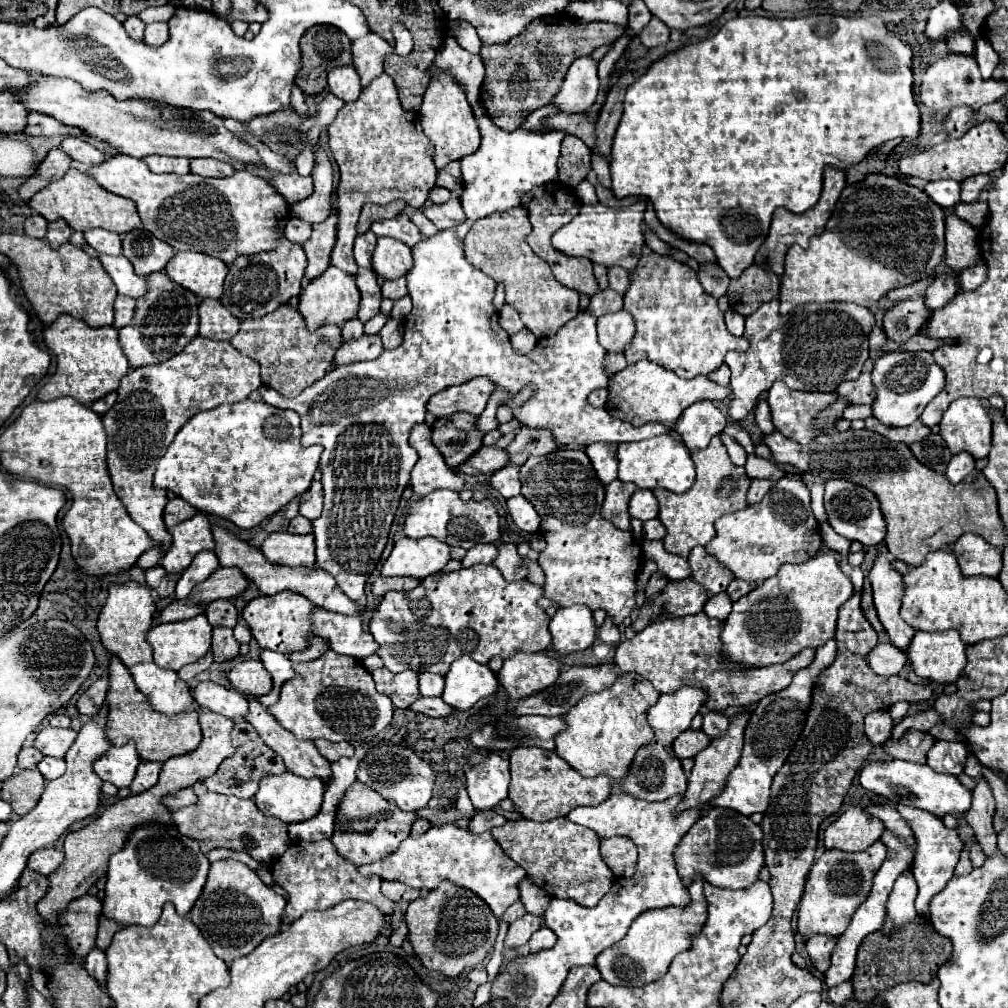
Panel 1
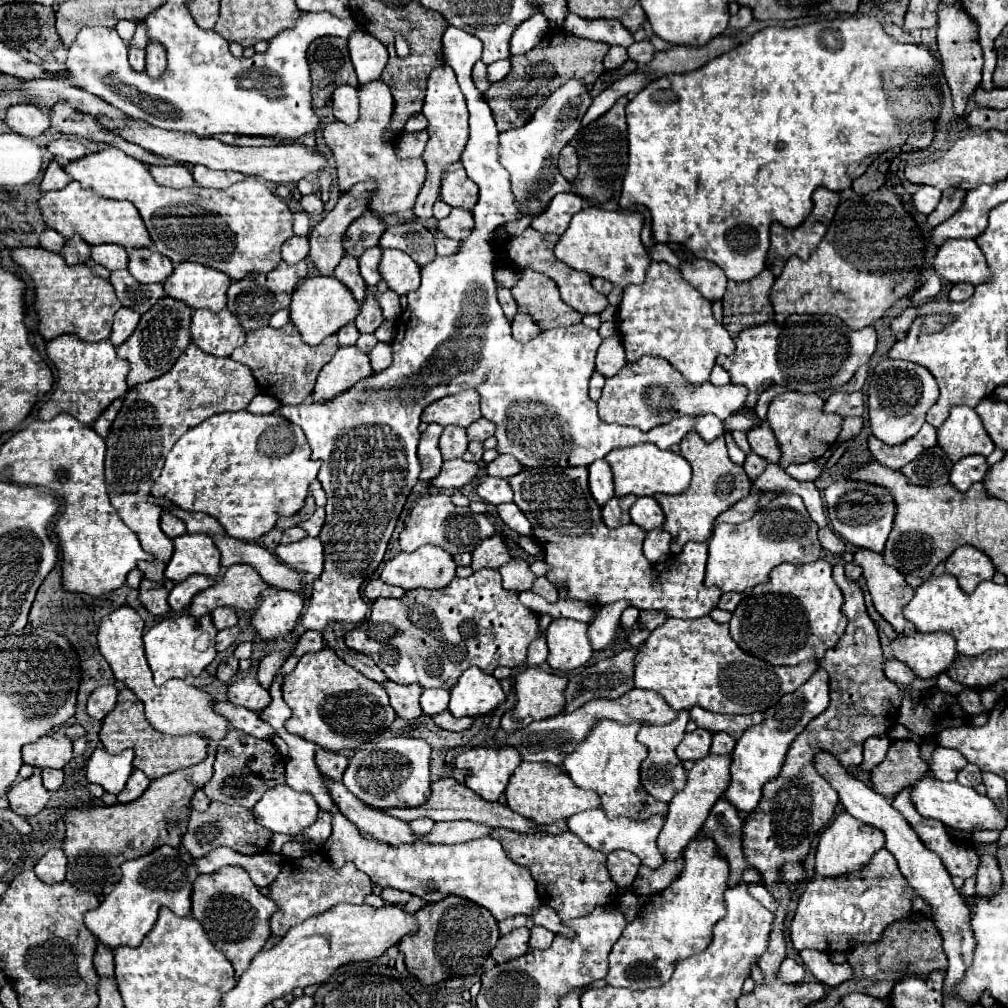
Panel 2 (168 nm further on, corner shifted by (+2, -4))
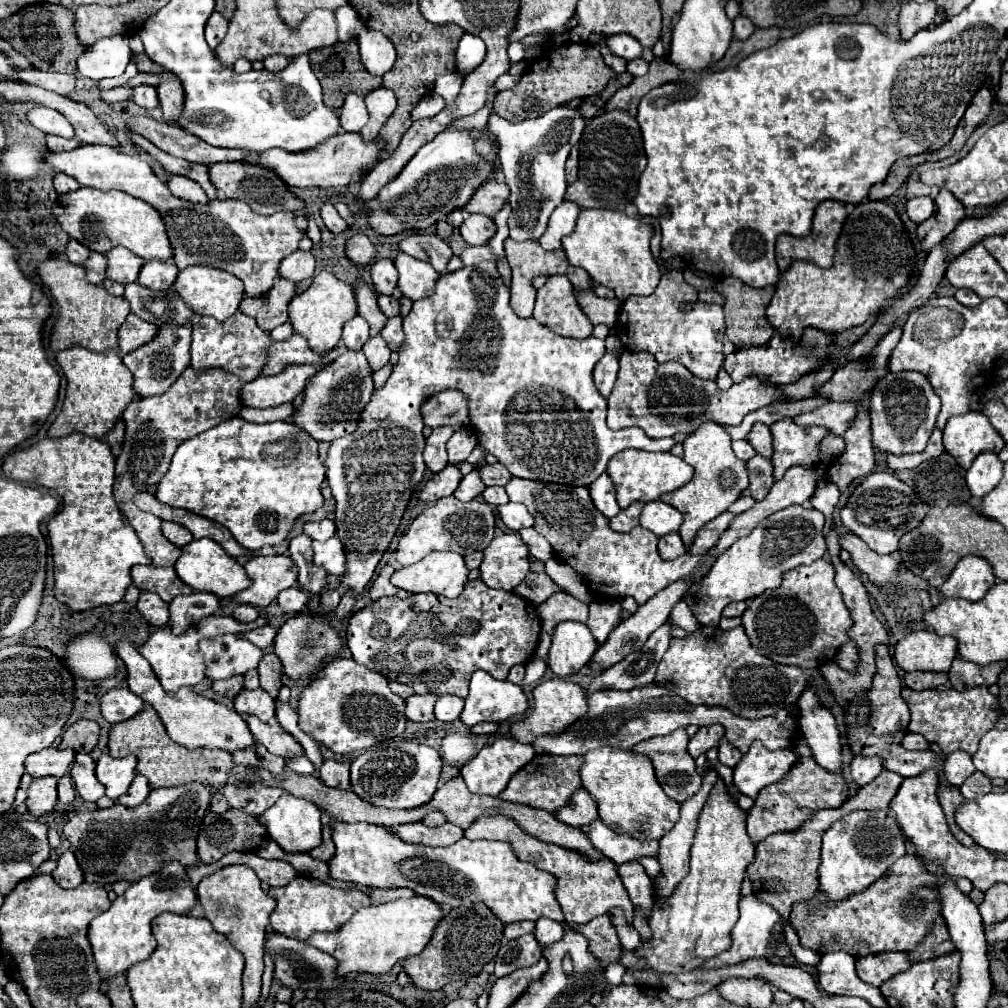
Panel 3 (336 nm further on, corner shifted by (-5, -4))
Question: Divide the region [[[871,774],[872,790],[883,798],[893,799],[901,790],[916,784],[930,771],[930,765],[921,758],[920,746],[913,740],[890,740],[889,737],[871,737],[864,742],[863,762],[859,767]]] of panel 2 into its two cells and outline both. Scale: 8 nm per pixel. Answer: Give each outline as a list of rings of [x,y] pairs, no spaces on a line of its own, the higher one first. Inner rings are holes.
[[[871,737],[864,742],[863,762],[860,769],[863,772],[871,772],[877,764],[885,759],[888,748],[891,745],[889,737]]]
[[[891,740],[887,756],[871,770],[872,790],[893,799],[901,790],[916,784],[929,773],[930,765],[921,758],[920,746],[913,740]]]

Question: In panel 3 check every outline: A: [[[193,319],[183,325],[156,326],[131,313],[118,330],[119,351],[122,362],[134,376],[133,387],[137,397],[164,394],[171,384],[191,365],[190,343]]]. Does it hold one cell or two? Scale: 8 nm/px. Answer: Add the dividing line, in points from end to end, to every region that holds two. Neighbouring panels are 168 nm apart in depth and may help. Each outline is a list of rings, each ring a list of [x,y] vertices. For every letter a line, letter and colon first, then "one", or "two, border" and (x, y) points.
A: two, border (159, 326), (153, 337), (122, 356)

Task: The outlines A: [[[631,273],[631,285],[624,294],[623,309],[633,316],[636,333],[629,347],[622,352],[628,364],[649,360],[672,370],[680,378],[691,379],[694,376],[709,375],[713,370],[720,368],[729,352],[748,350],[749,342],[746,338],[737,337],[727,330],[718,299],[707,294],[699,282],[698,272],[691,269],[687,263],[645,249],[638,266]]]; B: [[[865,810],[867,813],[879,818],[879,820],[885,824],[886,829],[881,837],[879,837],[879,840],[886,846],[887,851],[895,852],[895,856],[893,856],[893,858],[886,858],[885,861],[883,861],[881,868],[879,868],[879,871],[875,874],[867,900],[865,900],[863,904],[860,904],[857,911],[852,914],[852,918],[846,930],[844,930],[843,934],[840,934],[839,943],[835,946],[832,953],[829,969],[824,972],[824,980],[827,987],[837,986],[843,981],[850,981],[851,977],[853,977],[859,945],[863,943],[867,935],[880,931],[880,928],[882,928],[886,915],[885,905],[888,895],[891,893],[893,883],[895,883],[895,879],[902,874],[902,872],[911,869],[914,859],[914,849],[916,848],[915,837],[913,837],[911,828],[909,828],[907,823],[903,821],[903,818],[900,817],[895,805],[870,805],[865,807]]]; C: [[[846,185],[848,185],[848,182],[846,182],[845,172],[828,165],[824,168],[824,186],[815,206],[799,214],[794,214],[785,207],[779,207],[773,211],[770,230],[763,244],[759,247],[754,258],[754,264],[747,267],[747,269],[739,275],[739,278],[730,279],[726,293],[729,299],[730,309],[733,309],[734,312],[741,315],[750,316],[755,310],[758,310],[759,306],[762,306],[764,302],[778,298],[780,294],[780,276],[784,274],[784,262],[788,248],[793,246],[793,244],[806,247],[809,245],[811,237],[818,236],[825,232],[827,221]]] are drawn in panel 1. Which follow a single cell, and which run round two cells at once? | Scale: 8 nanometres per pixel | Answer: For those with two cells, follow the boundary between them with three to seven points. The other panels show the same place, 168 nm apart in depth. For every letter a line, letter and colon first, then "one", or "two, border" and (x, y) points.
A: one
B: two, border (886, 829), (897, 833), (913, 849)
C: two, border (754, 263), (762, 269), (772, 271), (779, 277)

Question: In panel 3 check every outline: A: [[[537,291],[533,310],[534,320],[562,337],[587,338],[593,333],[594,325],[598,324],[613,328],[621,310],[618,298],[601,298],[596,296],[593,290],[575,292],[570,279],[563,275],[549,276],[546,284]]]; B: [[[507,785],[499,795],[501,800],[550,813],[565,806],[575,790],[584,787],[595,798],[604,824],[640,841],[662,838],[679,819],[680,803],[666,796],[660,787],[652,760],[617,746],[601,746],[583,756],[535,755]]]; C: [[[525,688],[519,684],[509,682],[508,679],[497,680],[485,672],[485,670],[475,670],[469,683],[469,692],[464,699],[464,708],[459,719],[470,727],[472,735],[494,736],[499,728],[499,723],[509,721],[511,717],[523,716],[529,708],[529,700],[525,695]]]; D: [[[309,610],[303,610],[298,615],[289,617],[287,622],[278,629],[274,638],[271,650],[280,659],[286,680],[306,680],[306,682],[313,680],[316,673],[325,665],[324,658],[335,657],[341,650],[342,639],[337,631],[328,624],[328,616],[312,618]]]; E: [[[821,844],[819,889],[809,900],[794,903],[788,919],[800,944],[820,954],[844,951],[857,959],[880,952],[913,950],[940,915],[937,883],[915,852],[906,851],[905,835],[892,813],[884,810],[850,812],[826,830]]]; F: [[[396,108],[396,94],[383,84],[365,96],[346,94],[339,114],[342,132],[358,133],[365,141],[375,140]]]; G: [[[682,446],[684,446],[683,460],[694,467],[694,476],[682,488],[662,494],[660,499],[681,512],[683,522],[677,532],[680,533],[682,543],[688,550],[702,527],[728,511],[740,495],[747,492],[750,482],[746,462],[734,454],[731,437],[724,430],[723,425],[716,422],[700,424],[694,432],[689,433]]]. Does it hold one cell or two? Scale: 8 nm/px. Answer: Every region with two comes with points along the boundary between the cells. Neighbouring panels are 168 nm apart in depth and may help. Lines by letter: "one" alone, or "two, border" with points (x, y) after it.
A: two, border (575, 292), (577, 304), (593, 325)
B: two, border (583, 756), (578, 771), (581, 786)
C: two, border (498, 723), (481, 721), (470, 727)
D: one
E: two, border (907, 852), (866, 888), (852, 893), (842, 900), (832, 900), (818, 889)
F: two, border (365, 96), (364, 103), (368, 119), (356, 132)
G: one

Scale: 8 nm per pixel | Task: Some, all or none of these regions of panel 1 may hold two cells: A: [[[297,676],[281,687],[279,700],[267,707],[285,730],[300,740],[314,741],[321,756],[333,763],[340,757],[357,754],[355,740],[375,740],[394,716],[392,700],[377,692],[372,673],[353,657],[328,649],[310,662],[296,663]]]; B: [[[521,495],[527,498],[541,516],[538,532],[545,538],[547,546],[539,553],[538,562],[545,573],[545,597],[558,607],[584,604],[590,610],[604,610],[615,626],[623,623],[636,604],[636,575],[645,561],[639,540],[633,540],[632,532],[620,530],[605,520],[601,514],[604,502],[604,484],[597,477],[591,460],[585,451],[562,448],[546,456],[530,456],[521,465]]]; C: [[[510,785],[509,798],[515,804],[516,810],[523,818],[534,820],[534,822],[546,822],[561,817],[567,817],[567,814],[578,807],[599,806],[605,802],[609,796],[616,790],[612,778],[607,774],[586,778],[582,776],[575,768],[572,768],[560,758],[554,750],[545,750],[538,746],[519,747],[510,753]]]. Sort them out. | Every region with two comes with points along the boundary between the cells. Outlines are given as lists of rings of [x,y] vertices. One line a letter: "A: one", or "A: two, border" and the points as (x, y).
A: two, border (314, 741), (317, 738), (324, 738), (329, 741), (345, 740), (354, 744)
B: one
C: one

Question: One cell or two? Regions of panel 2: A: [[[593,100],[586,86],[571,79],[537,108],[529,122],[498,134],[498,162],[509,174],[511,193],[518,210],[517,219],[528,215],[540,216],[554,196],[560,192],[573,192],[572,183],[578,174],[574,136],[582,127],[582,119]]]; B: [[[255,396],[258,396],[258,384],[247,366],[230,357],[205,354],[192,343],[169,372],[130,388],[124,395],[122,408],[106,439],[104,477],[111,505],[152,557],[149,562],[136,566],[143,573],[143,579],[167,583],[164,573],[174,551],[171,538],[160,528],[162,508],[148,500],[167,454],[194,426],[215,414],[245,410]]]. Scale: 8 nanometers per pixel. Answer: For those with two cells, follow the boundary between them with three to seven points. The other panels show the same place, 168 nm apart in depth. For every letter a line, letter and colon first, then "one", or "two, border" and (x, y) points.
A: two, border (572, 143), (566, 145), (557, 158), (558, 171), (572, 182)
B: one

